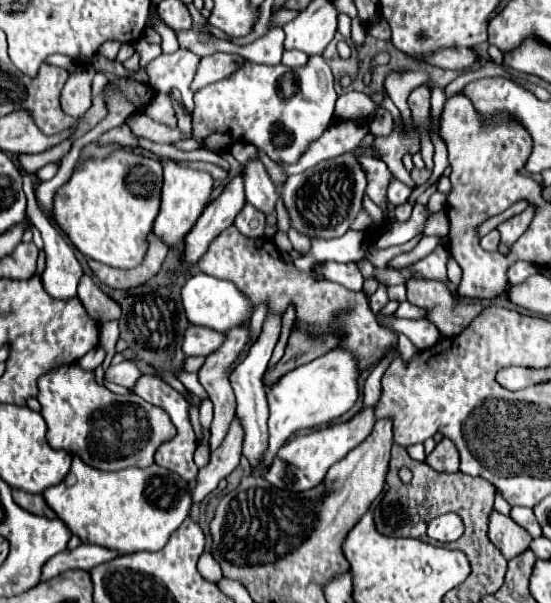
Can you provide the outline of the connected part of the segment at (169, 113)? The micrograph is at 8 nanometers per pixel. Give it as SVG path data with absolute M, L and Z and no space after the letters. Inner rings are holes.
M157 93L157 95L153 97L153 101L149 103L149 107L145 109L145 113L147 113L151 119L159 121L159 123L165 123L165 125L169 125L169 127L177 127L175 111L173 111L173 107L171 107L171 101L169 101L167 93Z

